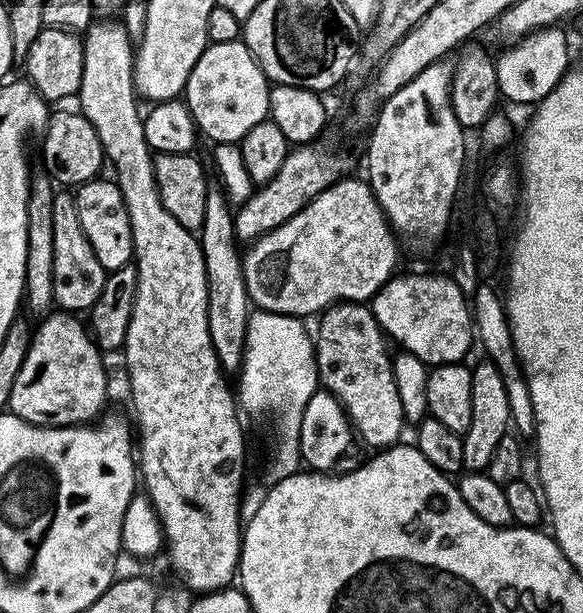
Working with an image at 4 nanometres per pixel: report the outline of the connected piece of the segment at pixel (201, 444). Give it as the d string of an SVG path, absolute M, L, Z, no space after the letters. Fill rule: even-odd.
M102 18L99 19L97 22L91 24L90 29L84 33L84 43L82 46L84 50L84 74L80 74L80 90L78 91L78 95L76 97L77 107L80 109L82 116L84 118L88 118L88 122L92 122L92 130L96 130L96 134L100 138L100 142L102 143L102 150L105 156L105 159L108 161L109 167L110 164L114 167L114 173L112 173L113 179L117 182L120 186L120 194L124 194L124 206L128 210L128 218L130 219L130 225L132 226L132 242L134 243L134 258L133 258L133 265L138 270L138 285L136 286L136 298L134 299L134 305L132 306L132 318L128 322L128 334L126 335L126 342L124 345L124 353L126 352L126 372L130 375L130 396L134 399L134 416L138 419L138 428L136 424L136 436L138 436L142 441L137 441L136 444L136 464L137 467L140 469L140 484L142 484L146 489L144 489L144 495L147 499L150 500L150 504L155 510L155 514L158 515L158 520L162 526L162 534L164 537L164 552L170 555L170 564L174 567L174 572L176 575L179 576L181 583L185 585L187 589L190 590L191 593L194 594L205 594L208 592L219 592L221 588L228 588L231 587L235 583L236 580L236 573L239 571L240 568L240 557L242 554L242 533L244 531L244 520L243 517L238 517L238 495L242 492L242 471L246 468L246 440L242 437L242 424L238 421L238 416L240 417L239 409L236 407L236 396L235 393L232 391L231 385L230 388L226 385L227 377L224 375L222 371L222 367L220 366L220 362L216 358L216 350L212 350L212 338L208 334L208 286L206 285L206 271L204 270L204 258L202 257L202 246L199 240L199 237L195 235L193 231L189 228L185 228L184 226L180 226L180 222L176 222L176 218L172 218L172 214L168 214L168 210L164 206L164 202L160 198L160 190L156 186L156 174L154 173L154 158L155 153L151 152L150 147L148 146L148 138L144 138L144 126L142 125L144 116L143 113L140 111L138 113L138 104L140 105L140 97L137 92L134 91L134 54L136 51L135 45L130 40L128 34L126 33L125 26L123 23L119 22L117 19L114 18Z

